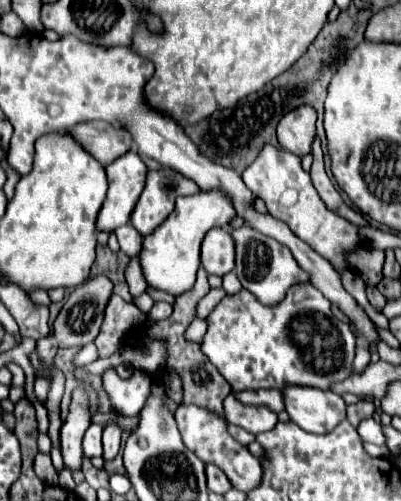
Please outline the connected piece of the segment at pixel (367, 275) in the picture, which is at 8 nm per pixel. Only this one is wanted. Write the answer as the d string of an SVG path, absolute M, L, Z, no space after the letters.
M363 247L357 253L349 255L351 261L351 269L357 271L371 287L375 287L383 275L383 263L385 263L385 251L381 249L373 249L373 247Z

